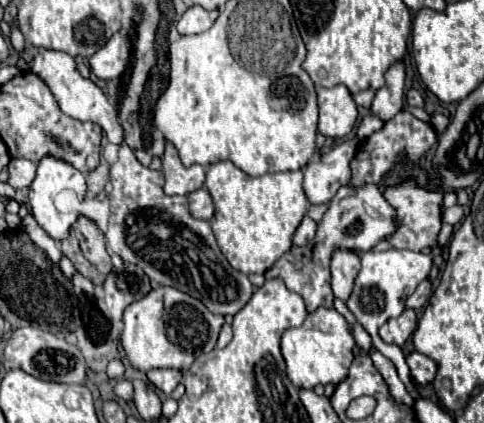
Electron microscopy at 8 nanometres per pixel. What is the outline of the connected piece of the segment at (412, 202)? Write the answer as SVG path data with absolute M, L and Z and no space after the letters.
M407 181L397 187L387 187L383 197L395 207L399 219L403 219L403 227L387 239L395 249L409 249L409 251L421 251L423 247L433 247L437 241L437 233L441 229L441 201L443 195L437 191L425 191L415 185L415 181Z

